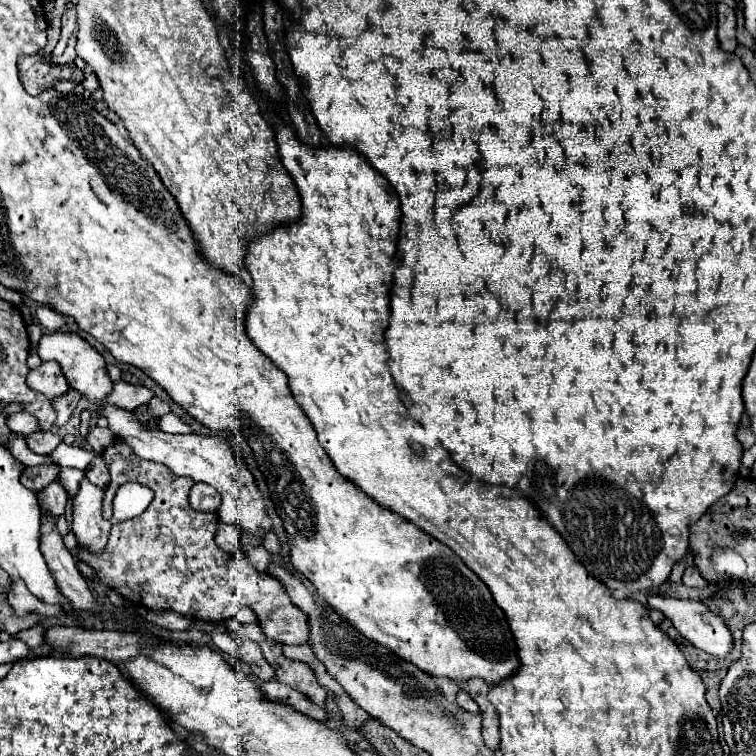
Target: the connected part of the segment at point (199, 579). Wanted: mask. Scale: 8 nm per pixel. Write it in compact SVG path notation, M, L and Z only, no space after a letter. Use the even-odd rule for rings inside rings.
M120 437L104 449L102 459L110 471L110 485L106 487L102 501L102 515L106 521L112 519L112 499L126 481L138 481L150 487L154 491L154 501L140 517L112 525L110 541L102 555L88 555L88 551L78 553L80 559L98 573L98 593L104 593L104 587L100 587L102 581L134 605L172 609L180 615L208 623L227 623L234 619L239 607L246 606L258 615L264 635L272 641L280 645L308 643L308 615L292 605L284 587L276 583L272 575L258 573L244 555L238 559L216 547L214 533L218 517L190 507L188 493L194 485L192 479L176 477L164 465L136 457L132 447ZM244 583L252 583L256 589L248 589Z

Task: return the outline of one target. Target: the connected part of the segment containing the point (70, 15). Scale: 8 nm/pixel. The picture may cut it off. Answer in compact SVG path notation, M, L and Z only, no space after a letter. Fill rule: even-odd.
M70 3L68 11L62 15L62 33L60 33L60 41L58 41L56 49L54 49L54 55L60 55L66 49L68 37L74 33L74 29L76 29L76 13L74 13L74 5Z

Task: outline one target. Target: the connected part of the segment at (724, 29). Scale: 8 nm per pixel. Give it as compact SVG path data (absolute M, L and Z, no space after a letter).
M718 3L718 41L720 49L732 53L738 45L736 41L736 13L724 3Z

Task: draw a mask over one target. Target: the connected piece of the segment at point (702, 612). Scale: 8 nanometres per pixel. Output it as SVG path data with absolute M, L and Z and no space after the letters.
M650 595L648 607L662 611L672 621L676 631L696 649L710 653L714 657L720 657L720 659L724 659L732 653L732 645L734 645L732 631L728 629L728 625L724 623L722 617L718 617L716 613L712 613L708 609L706 603L702 603L702 601L682 601L682 599L672 599L672 597L664 597L664 595Z

